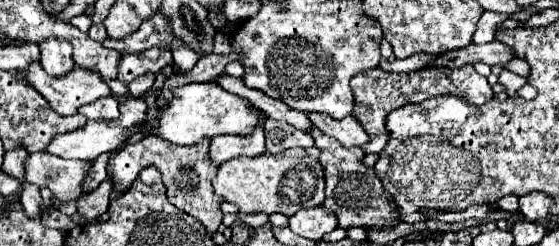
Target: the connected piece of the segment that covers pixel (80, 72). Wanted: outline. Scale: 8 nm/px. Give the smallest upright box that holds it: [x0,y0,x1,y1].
[20,62,112,116]

